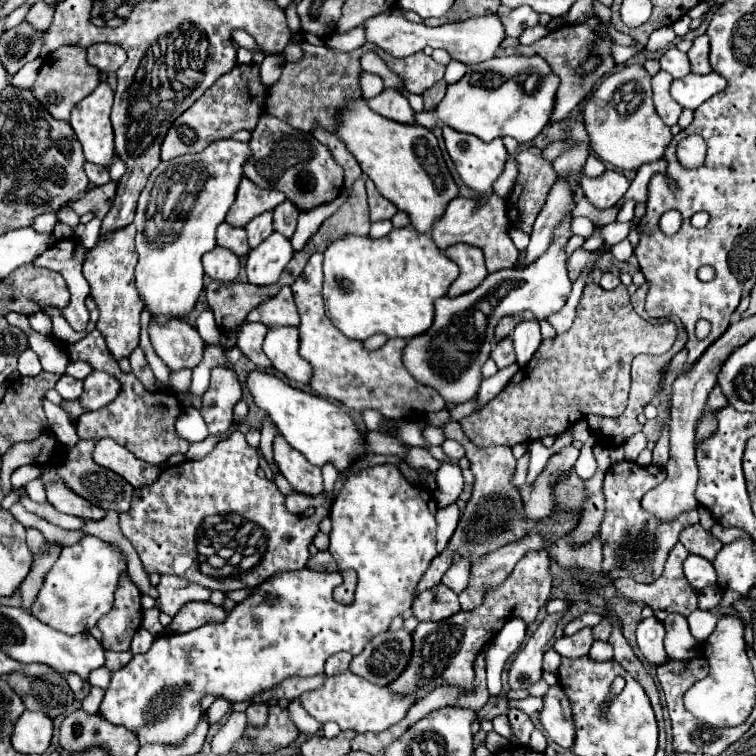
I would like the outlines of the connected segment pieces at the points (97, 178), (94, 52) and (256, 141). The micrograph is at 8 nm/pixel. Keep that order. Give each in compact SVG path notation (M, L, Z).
M91 162L85 164L85 174L87 174L87 178L89 178L95 186L103 186L103 184L107 184L107 182L111 180L111 178L109 178L109 172L107 172L105 166L91 164Z
M93 44L87 50L87 60L101 72L117 72L125 64L127 54L115 44Z
M263 114L257 128L251 132L249 140L251 160L243 164L243 174L261 188L281 190L293 204L305 212L319 204L331 202L341 194L343 188L343 168L337 166L327 146L319 144L309 132L299 132L287 122Z

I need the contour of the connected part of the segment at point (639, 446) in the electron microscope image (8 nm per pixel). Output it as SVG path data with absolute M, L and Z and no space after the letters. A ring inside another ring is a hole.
M643 432L631 436L631 438L623 444L623 448L625 448L625 460L635 462L635 458L639 456L639 452L641 452L645 446L647 446L647 438L645 438Z

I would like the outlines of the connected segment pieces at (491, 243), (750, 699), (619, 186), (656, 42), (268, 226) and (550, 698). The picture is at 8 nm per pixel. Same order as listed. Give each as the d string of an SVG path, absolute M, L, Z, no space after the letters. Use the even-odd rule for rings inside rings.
M491 196L489 200L485 200L483 204L479 204L477 200L469 200L469 198L453 198L445 212L435 220L433 228L431 228L431 238L437 244L437 248L445 250L451 244L457 242L465 242L471 246L477 246L483 250L485 254L485 266L489 272L497 272L501 268L513 268L519 252L513 244L513 240L507 234L507 202L499 196Z
M719 614L711 636L701 644L701 652L709 662L707 678L699 680L685 692L685 708L701 722L717 728L739 726L751 714L755 704L755 676L745 652L743 624L733 614Z
M605 170L603 174L605 176L597 176L597 178L581 176L581 188L583 188L583 194L597 208L611 208L627 192L629 180L619 170Z
M667 26L667 28L659 28L651 34L649 42L647 42L647 50L653 52L653 50L659 50L659 48L665 48L669 46L671 42L675 40L675 32L673 32L673 26Z
M263 212L263 216L255 216L255 220L251 220L247 226L247 236L249 236L249 246L255 248L261 244L261 240L265 240L271 232L273 232L273 216L271 212Z
M557 684L549 686L547 694L543 696L543 708L539 712L539 722L555 744L563 748L571 748L573 738L575 738L571 706L569 706L567 696Z

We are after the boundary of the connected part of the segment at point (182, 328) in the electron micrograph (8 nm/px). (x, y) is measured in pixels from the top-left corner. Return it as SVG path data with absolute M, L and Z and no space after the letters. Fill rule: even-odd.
M151 320L149 336L155 352L171 372L195 368L203 358L205 342L185 320L171 320L169 324L157 324Z

